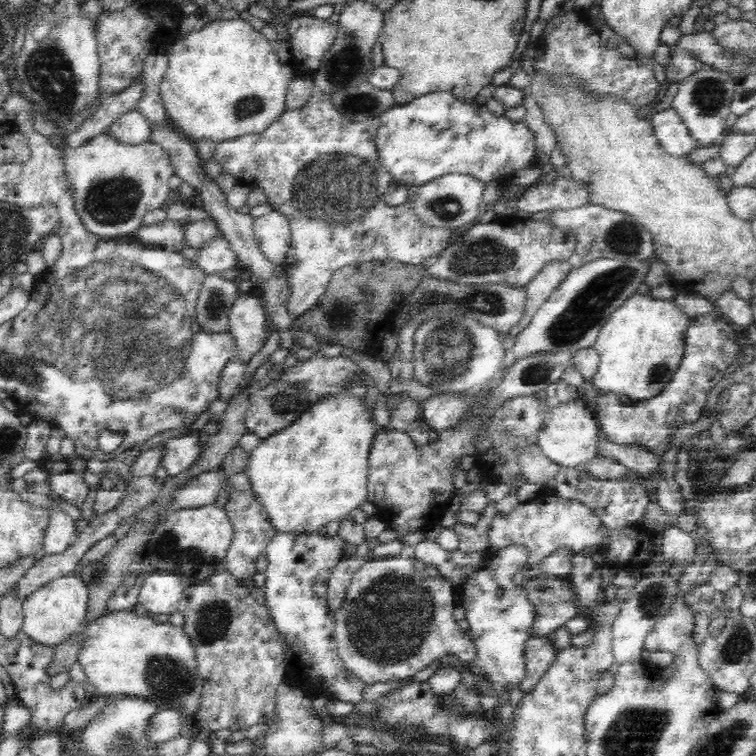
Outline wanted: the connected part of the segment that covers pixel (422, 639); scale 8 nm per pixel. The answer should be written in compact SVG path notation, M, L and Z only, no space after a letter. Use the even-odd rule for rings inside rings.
M410 554L407 557L384 557L382 559L369 559L367 558L360 568L352 575L350 582L346 585L346 592L342 602L335 608L335 631L337 638L337 651L336 656L341 662L344 670L348 674L352 674L360 684L364 686L372 685L373 683L384 683L392 680L409 679L416 673L425 669L433 660L443 657L445 654L457 654L466 665L472 666L477 660L477 648L472 638L460 628L458 625L458 617L454 614L453 609L456 604L453 599L455 588L448 582L444 575L440 574L420 574L414 568L414 559Z

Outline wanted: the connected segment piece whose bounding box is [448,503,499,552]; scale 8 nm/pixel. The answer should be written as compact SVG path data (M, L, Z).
M488 503L470 524L456 521L450 523L449 529L453 530L459 538L459 550L476 552L489 547L490 532L492 532L492 526L494 526L494 520L498 518L498 514L495 503Z

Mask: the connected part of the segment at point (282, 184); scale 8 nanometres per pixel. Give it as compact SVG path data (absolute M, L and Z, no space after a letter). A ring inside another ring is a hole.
M314 87L312 96L310 96L304 106L296 110L287 109L284 114L282 114L282 117L278 118L278 121L274 122L274 125L270 126L268 130L264 130L262 134L240 135L239 137L216 141L216 144L214 144L214 150L212 150L214 162L226 173L233 176L235 182L240 184L240 186L246 186L246 188L249 186L250 189L260 190L262 196L264 196L264 205L268 205L268 209L270 209L271 212L282 215L282 217L288 221L288 229L290 229L290 248L281 266L286 281L286 298L284 298L282 304L289 316L295 317L296 315L302 314L311 304L314 304L320 294L322 294L324 287L327 285L328 280L330 280L330 276L336 270L342 268L342 266L388 259L408 263L410 265L418 265L429 257L439 256L440 251L448 249L450 242L452 242L452 227L435 226L427 222L427 220L423 220L419 212L417 212L417 196L419 195L417 194L416 186L407 185L408 194L406 194L406 200L404 200L402 204L392 206L392 204L386 202L388 188L400 183L396 180L396 177L394 177L394 173L391 173L388 167L382 163L382 155L380 155L378 143L376 143L379 128L380 117L352 120L338 109L338 105L332 101L331 97L320 94Z

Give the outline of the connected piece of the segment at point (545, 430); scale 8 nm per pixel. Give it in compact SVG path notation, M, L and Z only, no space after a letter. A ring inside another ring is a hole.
M576 398L569 402L556 402L553 405L544 424L540 426L537 447L556 465L575 468L594 458L596 445L600 439L601 436L591 412L585 407L582 399Z

